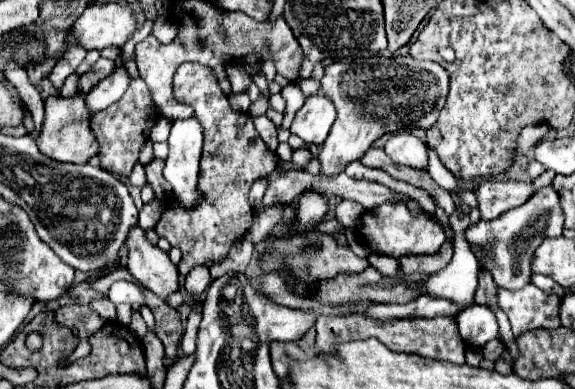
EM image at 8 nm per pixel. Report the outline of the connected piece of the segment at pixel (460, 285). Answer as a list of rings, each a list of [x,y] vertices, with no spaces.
[[[456,208],[454,214],[450,214],[450,226],[456,232],[454,238],[454,258],[452,262],[432,274],[422,288],[428,292],[428,296],[434,298],[448,298],[458,304],[472,304],[474,292],[478,284],[478,260],[474,260],[474,252],[464,240],[464,230],[470,226],[470,216],[464,214],[460,208]]]

